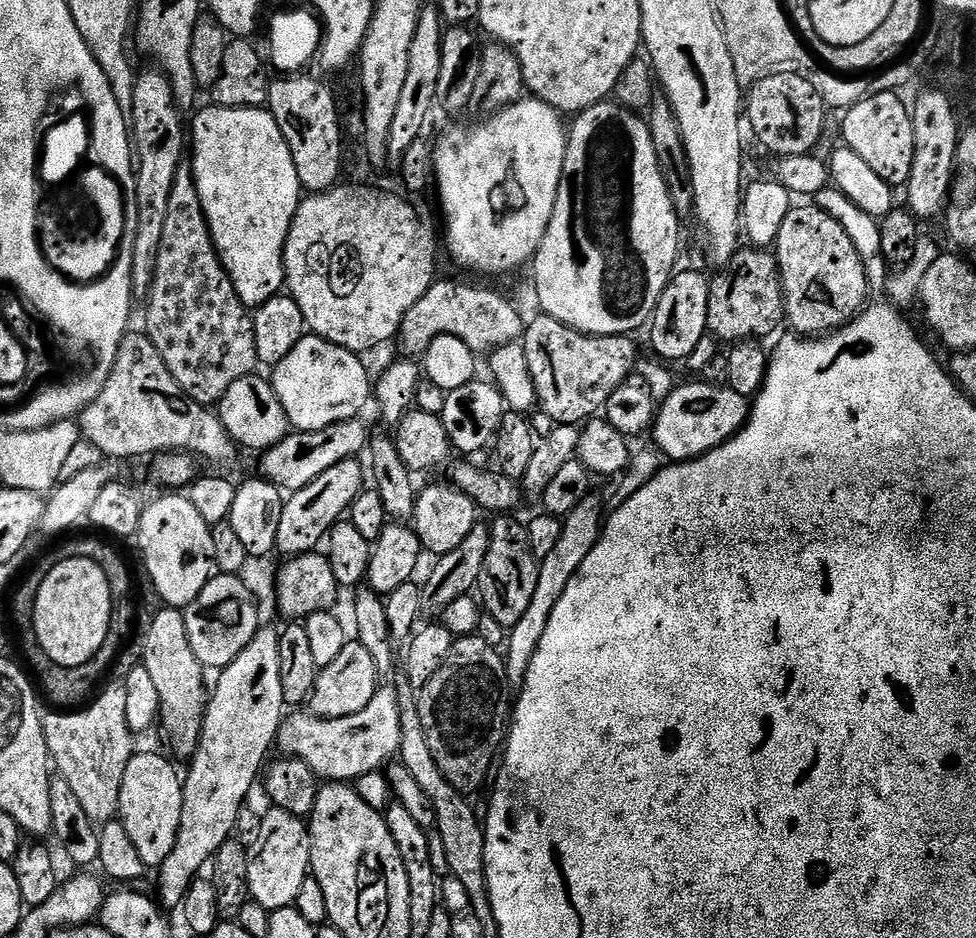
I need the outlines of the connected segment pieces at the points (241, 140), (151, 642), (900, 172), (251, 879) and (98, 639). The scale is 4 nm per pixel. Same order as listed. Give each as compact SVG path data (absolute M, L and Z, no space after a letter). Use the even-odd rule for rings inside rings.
M201 107L195 113L196 121L190 124L192 177L198 186L198 198L202 202L202 210L206 214L208 229L222 266L226 274L230 274L230 282L234 282L234 290L240 301L249 310L255 310L261 304L281 295L285 287L284 247L290 234L290 226L294 222L294 214L302 199L302 189L290 147L268 110L211 107Z
M171 606L161 607L161 612L148 624L148 633L144 636L144 658L142 665L150 672L151 679L155 683L155 689L161 698L159 723L168 731L168 740L172 748L180 756L191 758L196 755L196 749L200 746L200 735L204 726L204 715L208 710L210 699L209 685L204 685L206 669L198 662L194 650L190 646L190 638L186 638L186 622L181 609Z
M895 91L865 96L847 109L842 116L842 140L873 168L882 182L904 186L910 178L910 166L914 166L914 126L909 105L904 105L898 96Z
M273 806L268 810L256 840L258 850L248 857L248 882L250 898L273 912L295 905L302 883L311 871L310 842L307 823L301 817Z
M86 557L61 560L47 569L34 602L34 630L42 650L58 666L82 666L102 650L112 621L110 582L93 560Z

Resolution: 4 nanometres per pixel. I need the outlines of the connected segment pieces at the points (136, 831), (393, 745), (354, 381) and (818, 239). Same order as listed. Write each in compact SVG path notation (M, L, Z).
M137 751L130 758L130 762L126 766L126 774L122 774L122 790L120 791L120 811L118 813L118 819L120 823L126 826L126 834L130 834L131 840L134 841L134 846L138 846L138 854L142 854L142 862L145 869L156 870L160 865L166 862L166 858L170 858L170 850L174 850L176 845L176 839L178 838L178 830L180 829L180 823L182 822L182 802L184 801L184 782L181 773L176 773L176 768L167 760L164 756L159 756L156 752L140 752Z
M384 686L377 691L376 696L366 706L366 710L358 710L358 714L350 714L350 718L334 718L327 720L321 716L312 715L308 710L296 710L285 715L280 726L278 748L285 757L296 757L313 771L316 777L324 782L354 782L362 774L370 774L383 769L399 753L402 738L402 722L398 694L395 687Z
M306 334L296 346L282 359L282 362L271 369L272 388L278 394L278 402L282 402L282 410L286 410L289 425L298 432L317 432L326 426L334 426L338 422L357 419L374 392L374 384L368 381L368 368L355 352L346 350L337 344L331 344L315 334Z
M794 206L790 214L786 214L782 230L778 230L774 252L776 262L780 265L780 280L784 284L784 315L787 323L792 323L792 328L796 331L793 333L804 338L815 338L837 332L846 327L855 316L859 316L869 303L867 278L854 242L842 225L815 206Z

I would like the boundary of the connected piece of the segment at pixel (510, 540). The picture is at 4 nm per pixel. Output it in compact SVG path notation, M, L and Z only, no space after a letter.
M500 514L491 521L490 550L486 554L486 562L482 566L478 596L482 601L482 608L504 627L510 630L526 614L530 606L530 598L534 598L534 590L538 590L538 574L540 561L532 553L527 527L515 520L515 515Z

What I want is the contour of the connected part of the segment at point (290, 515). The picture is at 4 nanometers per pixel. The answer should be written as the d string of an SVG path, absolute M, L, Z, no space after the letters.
M355 457L343 460L285 501L276 543L276 549L283 557L303 556L315 551L325 541L333 525L341 521L343 512L345 515L351 509L366 484L366 470L360 462Z

